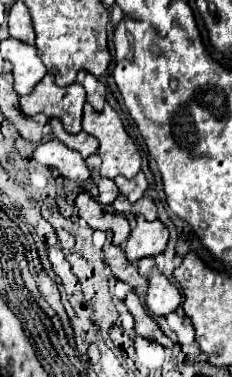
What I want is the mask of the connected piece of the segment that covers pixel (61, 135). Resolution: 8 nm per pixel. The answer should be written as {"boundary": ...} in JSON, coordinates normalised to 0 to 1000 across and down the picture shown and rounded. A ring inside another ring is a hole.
{"boundary":[[[228,313],[211,329],[220,329],[220,340],[228,340],[237,366],[246,366],[246,371],[263,371],[280,387],[297,387],[297,393],[332,398],[358,419],[375,419],[375,414],[392,414],[392,408],[409,408],[409,403],[418,403],[427,377],[418,377],[392,355],[375,355],[375,350],[297,355],[297,350],[280,350],[280,345],[272,345],[272,329],[263,329],[263,318],[254,318],[254,313]]]}

